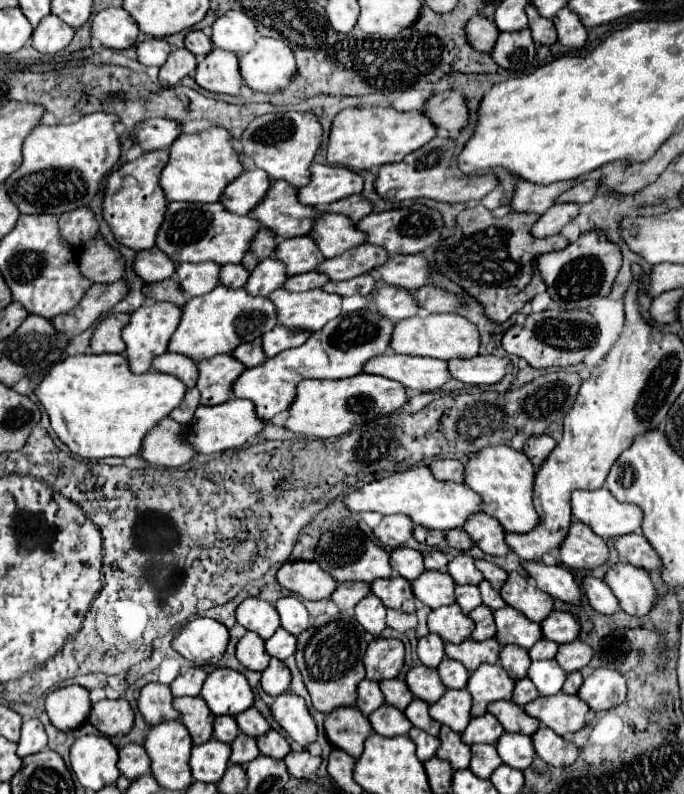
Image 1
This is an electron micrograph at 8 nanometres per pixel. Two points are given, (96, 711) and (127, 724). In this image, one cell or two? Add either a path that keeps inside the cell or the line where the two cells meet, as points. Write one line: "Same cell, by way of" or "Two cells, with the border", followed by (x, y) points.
Same cell, by way of (119, 717)

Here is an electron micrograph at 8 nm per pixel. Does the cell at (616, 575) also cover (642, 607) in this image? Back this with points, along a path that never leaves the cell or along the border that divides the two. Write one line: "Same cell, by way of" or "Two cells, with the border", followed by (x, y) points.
Same cell, by way of (630, 588)

